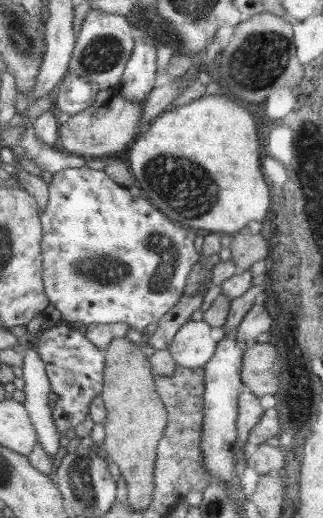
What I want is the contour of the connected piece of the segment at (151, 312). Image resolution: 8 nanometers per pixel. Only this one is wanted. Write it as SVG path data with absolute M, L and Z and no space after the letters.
M68 167L52 174L51 183L48 183L49 199L46 208L39 213L42 223L42 282L44 293L50 304L62 315L62 322L69 325L92 323L126 323L131 328L145 333L145 328L150 323L158 322L183 296L187 275L198 263L200 254L195 250L193 241L198 232L196 229L187 227L177 221L169 219L159 208L149 203L143 195L133 196L128 188L115 183L103 170L95 170L87 167Z

